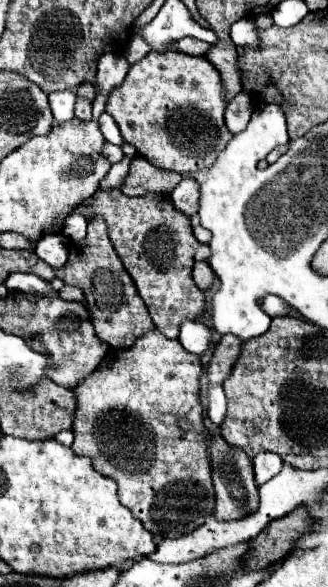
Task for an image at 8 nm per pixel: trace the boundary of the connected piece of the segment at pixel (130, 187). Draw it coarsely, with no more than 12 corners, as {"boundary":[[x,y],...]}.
{"boundary":[[136,156],[120,190],[126,196],[170,194],[180,174]]}

